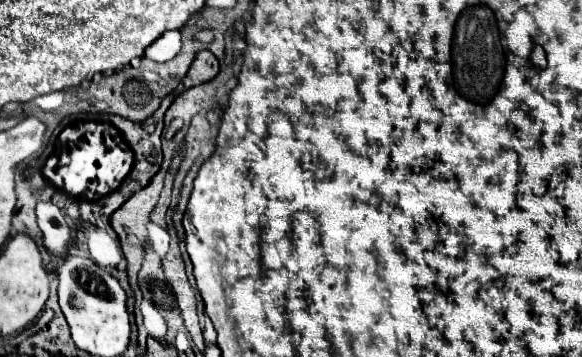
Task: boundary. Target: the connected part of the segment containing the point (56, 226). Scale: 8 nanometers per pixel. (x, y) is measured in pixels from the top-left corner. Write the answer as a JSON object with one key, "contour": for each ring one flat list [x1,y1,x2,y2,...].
{"contour":[[38,202,36,216,38,216,38,226,44,234,44,244,52,250,54,256,66,254,66,242,70,230,66,226,66,218,62,210,50,202]]}

